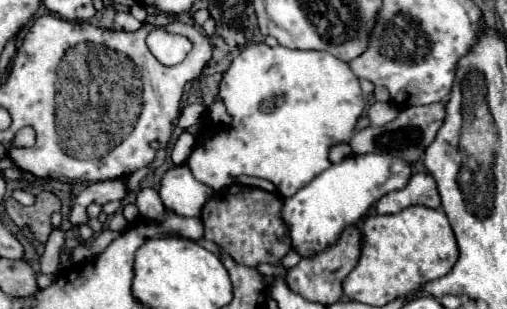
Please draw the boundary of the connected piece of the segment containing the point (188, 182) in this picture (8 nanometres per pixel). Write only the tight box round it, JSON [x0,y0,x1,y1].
[159,165,213,205]

